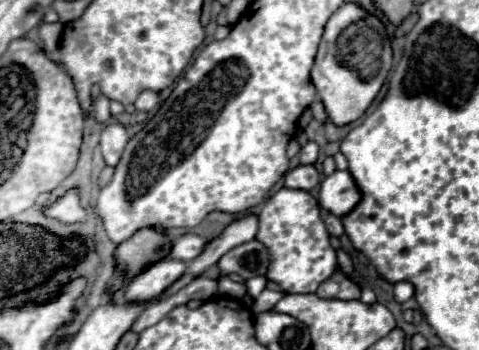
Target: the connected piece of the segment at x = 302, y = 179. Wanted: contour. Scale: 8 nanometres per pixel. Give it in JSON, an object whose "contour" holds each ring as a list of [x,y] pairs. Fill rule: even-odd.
{"contour":[[[297,166],[295,170],[289,170],[285,174],[285,186],[287,188],[299,188],[299,190],[311,190],[321,182],[319,172],[315,166]]]}

